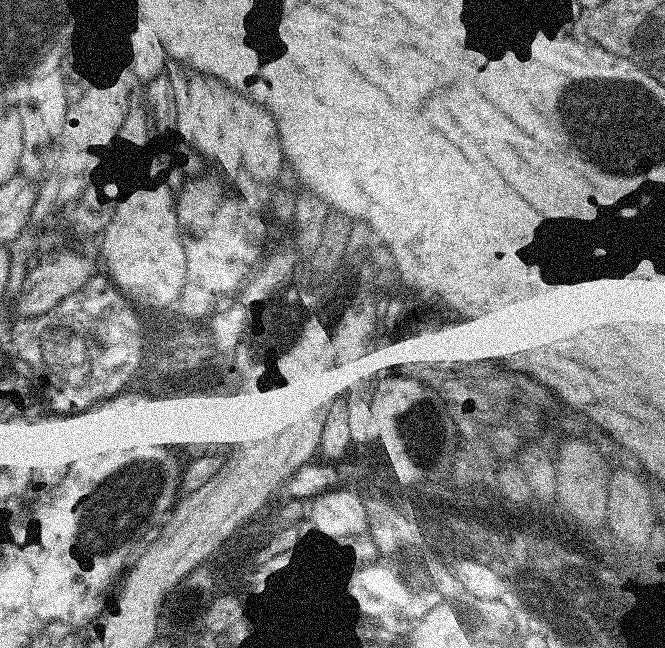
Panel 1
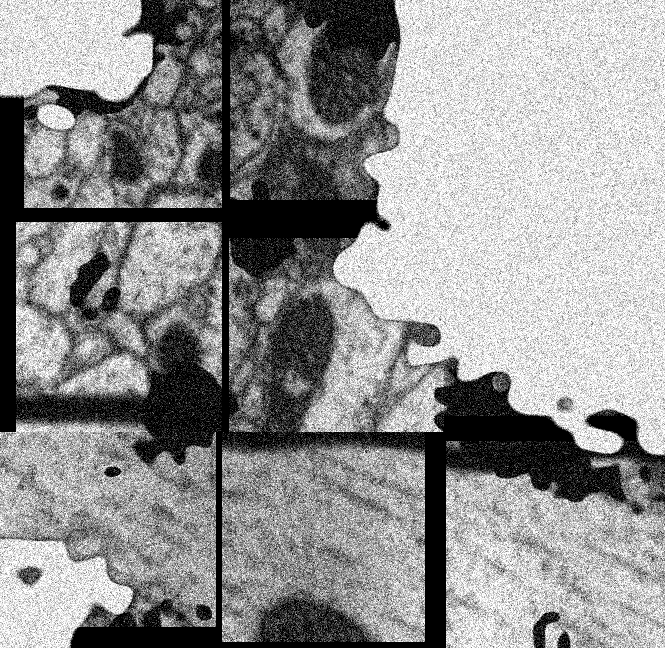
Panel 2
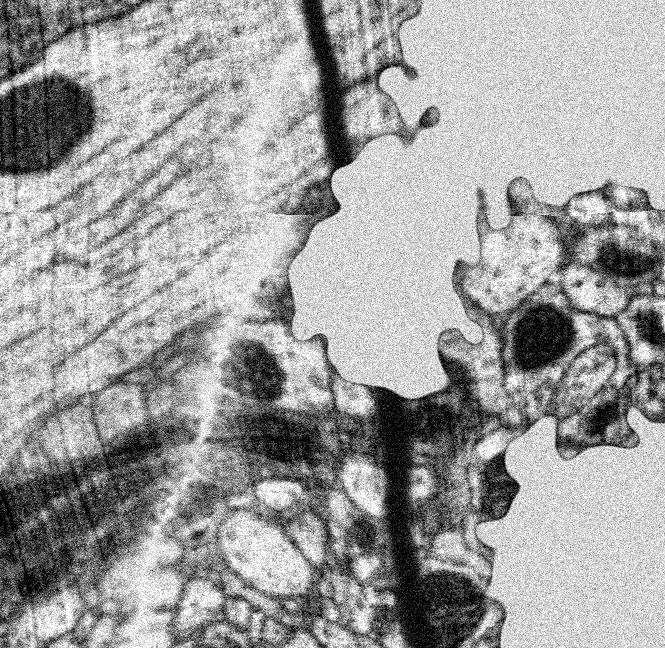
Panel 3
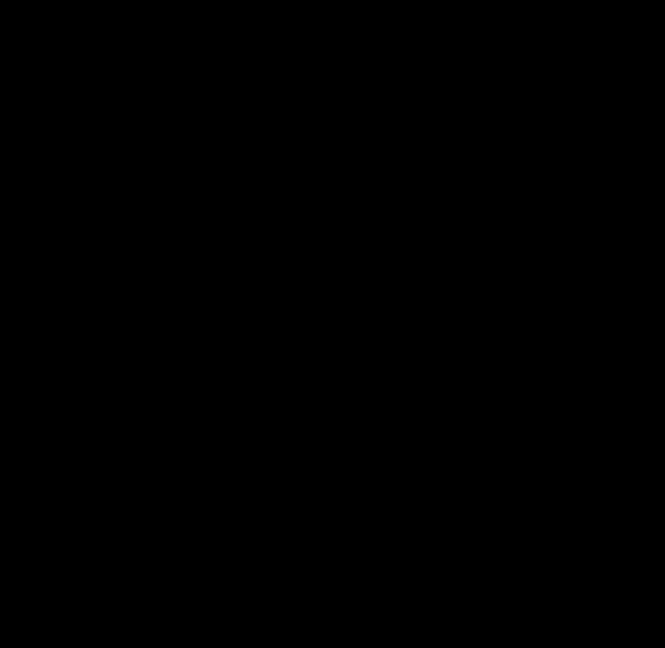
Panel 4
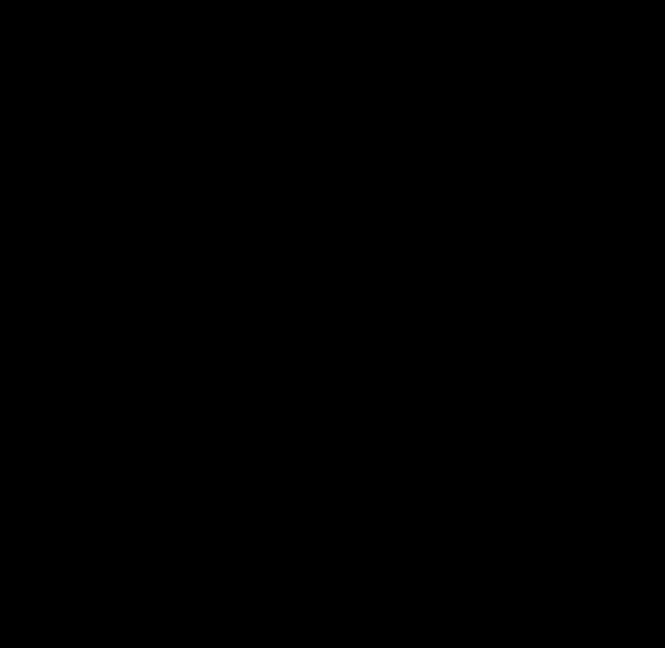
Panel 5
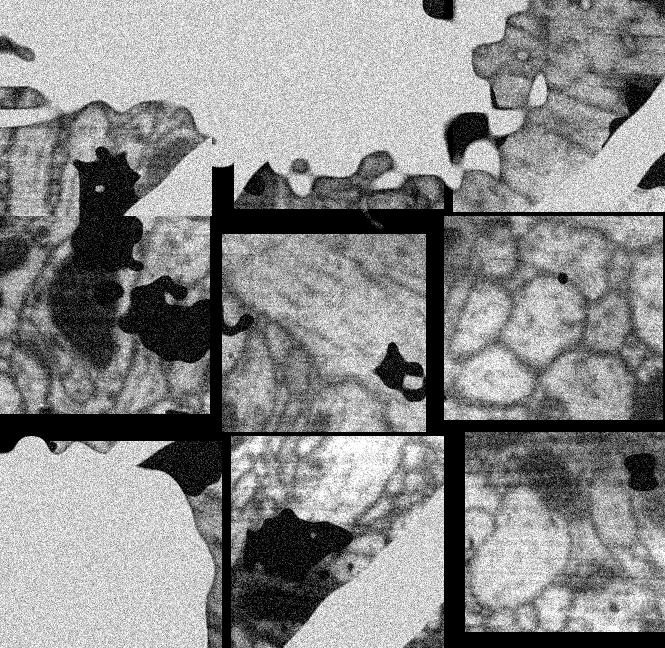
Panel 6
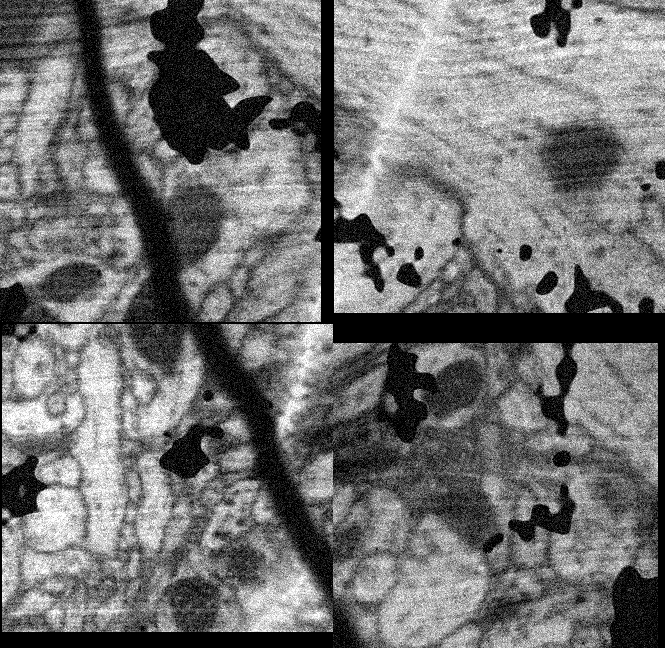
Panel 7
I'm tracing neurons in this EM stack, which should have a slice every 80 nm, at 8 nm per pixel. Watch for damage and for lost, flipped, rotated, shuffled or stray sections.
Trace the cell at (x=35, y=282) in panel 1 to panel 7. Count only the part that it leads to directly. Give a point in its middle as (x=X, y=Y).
(x=121, y=239)

